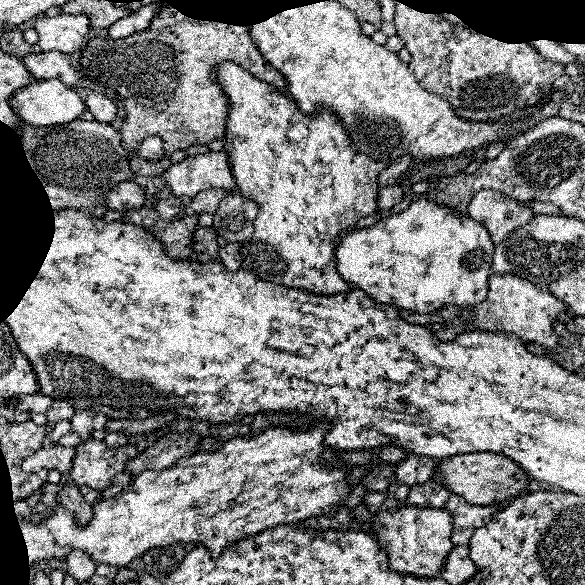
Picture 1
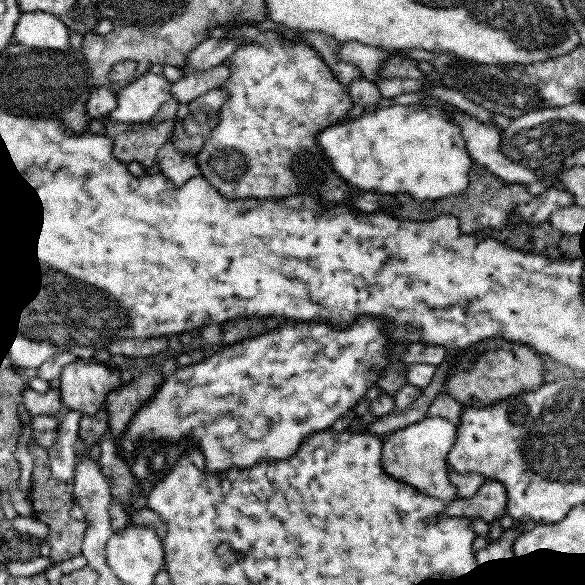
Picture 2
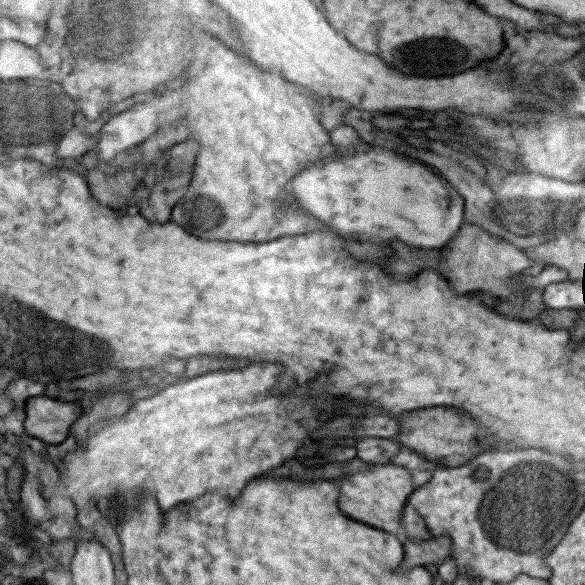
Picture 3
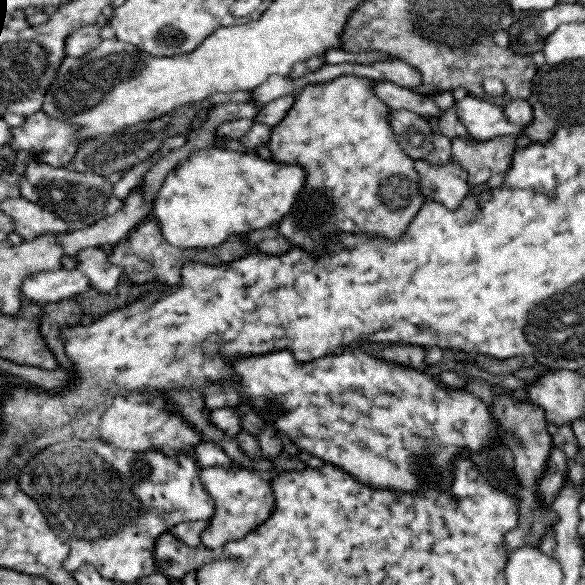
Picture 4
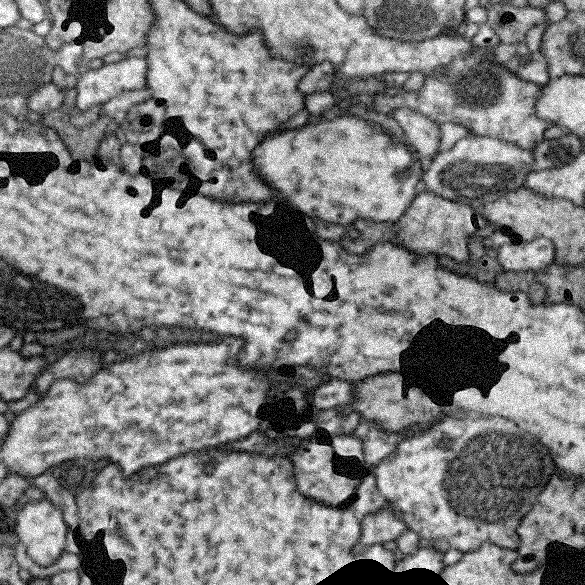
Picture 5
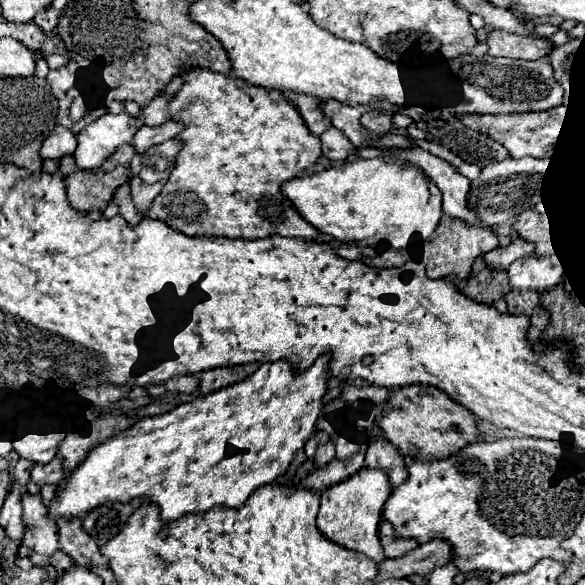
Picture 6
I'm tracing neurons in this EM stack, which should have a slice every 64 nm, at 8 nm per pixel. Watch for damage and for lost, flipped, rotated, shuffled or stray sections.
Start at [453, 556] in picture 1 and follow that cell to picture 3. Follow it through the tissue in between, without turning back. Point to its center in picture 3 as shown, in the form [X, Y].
[415, 529]

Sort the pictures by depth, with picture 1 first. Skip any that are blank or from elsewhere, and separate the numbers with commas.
1, 5, 3, 6, 2, 4

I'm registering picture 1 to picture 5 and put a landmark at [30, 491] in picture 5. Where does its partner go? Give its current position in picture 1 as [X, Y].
[119, 575]

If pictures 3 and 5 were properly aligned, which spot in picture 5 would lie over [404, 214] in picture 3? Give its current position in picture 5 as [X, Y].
[364, 191]

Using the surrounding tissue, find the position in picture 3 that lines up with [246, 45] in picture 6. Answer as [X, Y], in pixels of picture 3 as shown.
[266, 30]

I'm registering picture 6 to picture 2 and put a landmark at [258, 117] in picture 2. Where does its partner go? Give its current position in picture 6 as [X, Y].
[223, 164]

